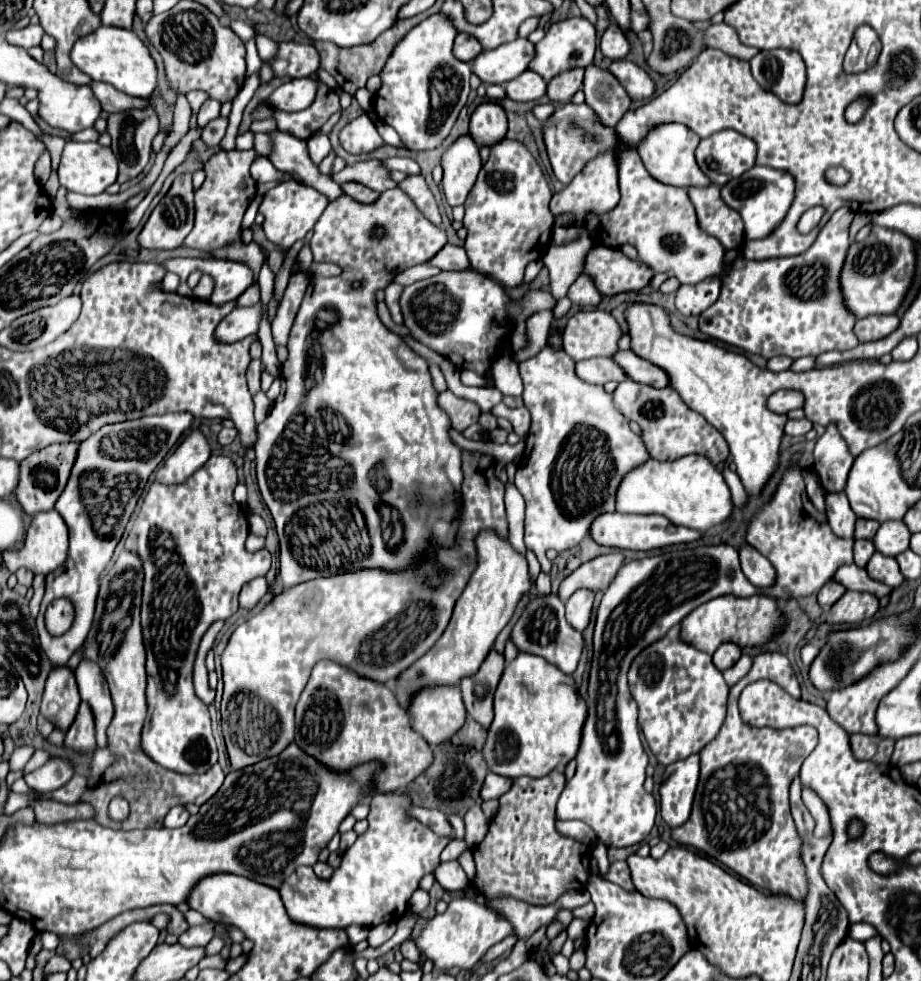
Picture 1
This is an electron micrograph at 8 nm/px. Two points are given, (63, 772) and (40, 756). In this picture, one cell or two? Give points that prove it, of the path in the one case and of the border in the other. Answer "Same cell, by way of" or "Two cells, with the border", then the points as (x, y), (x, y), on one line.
Two cells, with the border (24, 777), (34, 772), (34, 770), (40, 768), (40, 766), (44, 766), (44, 764), (46, 764), (46, 762), (48, 762), (48, 760), (50, 759)

